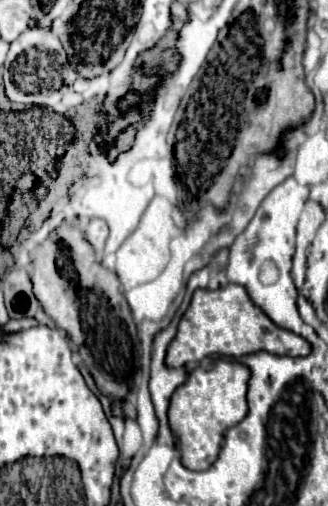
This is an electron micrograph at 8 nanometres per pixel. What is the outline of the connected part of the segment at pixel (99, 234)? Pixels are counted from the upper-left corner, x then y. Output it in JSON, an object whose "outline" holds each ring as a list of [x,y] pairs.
{"outline":[[[92,220],[92,222],[86,226],[84,236],[86,236],[86,240],[92,244],[92,248],[94,248],[96,252],[100,252],[100,250],[104,248],[104,244],[106,244],[106,238],[108,238],[108,226],[106,226],[106,222],[104,222],[104,220]]]}

